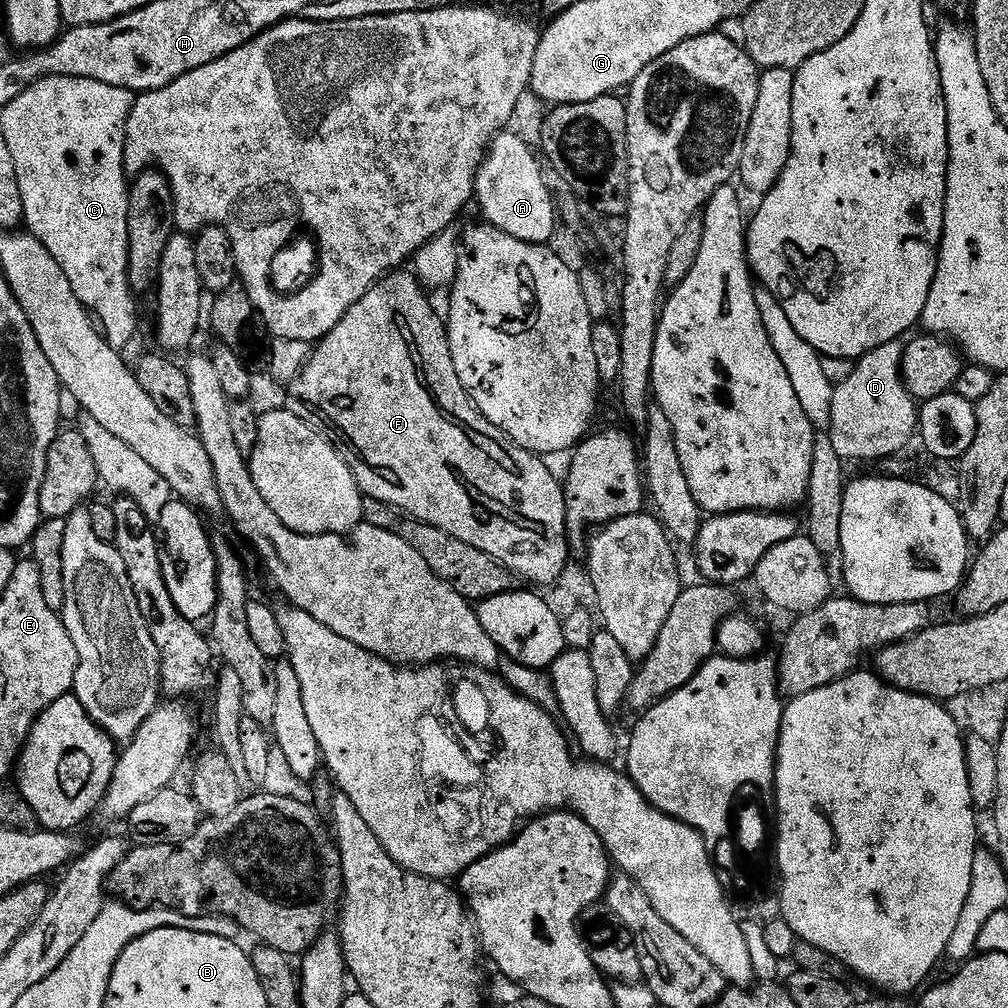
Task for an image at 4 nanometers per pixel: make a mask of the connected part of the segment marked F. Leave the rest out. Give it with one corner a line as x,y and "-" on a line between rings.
397,270
389,272
384,279
379,280
357,304
334,326
330,334
315,345
308,364
292,381
290,391
297,396
294,411
302,417
315,432
320,432
336,446
338,454
350,466
361,492
370,500
377,500
395,508
405,517
419,520
438,530
446,530
458,542
466,542
466,546
474,546
474,550
482,550
490,558
494,558
503,568
509,568
513,576
521,581
529,580
532,584
553,585
570,565
570,541
568,539
568,519
566,518
566,497
564,485
547,468
545,461
535,452
528,452
512,443
503,432
495,428
483,414
477,410
471,398
466,394
462,382
458,378
458,370
454,370
454,358
450,354
450,342
445,321
432,309
428,301
429,293
423,284
411,271

